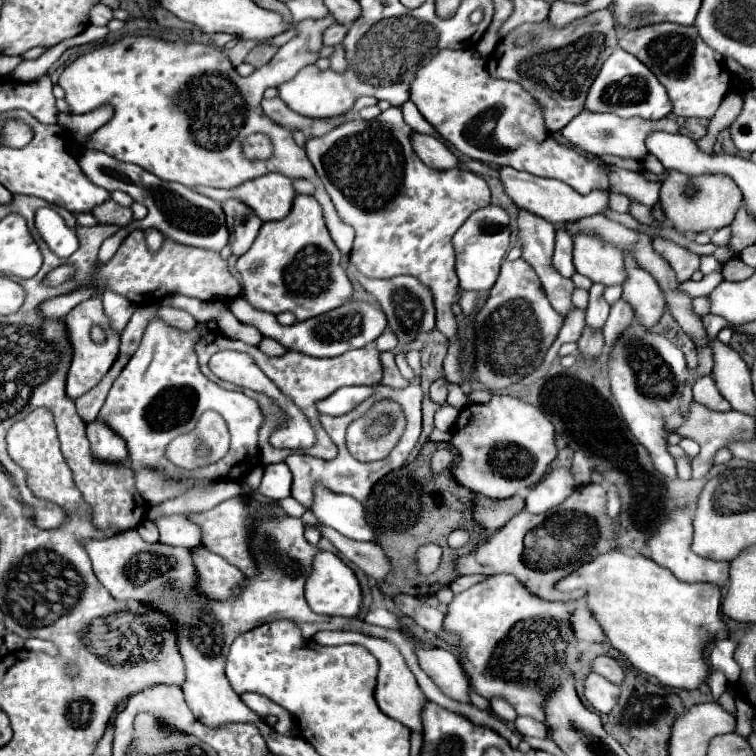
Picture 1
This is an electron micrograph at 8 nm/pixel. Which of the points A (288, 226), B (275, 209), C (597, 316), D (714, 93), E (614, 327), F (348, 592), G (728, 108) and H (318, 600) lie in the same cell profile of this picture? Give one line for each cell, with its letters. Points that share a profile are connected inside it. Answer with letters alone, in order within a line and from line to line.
A
B
C
D
E
F H
G

